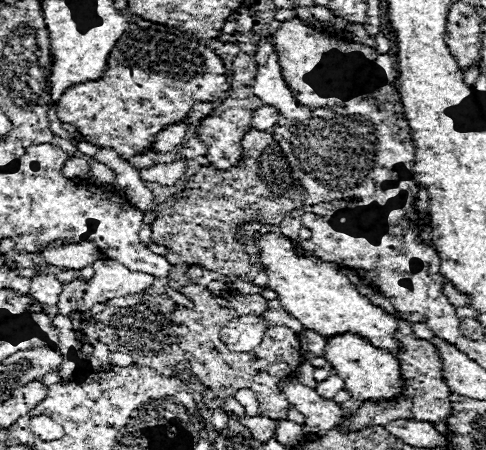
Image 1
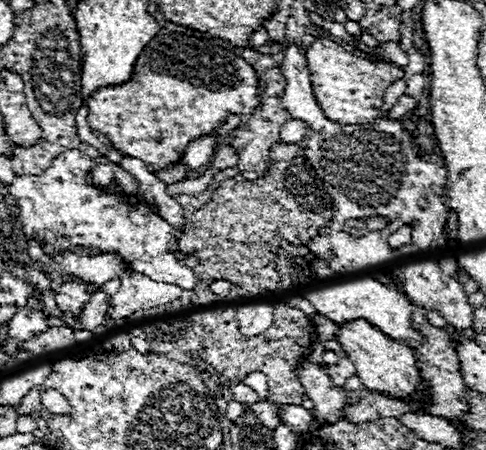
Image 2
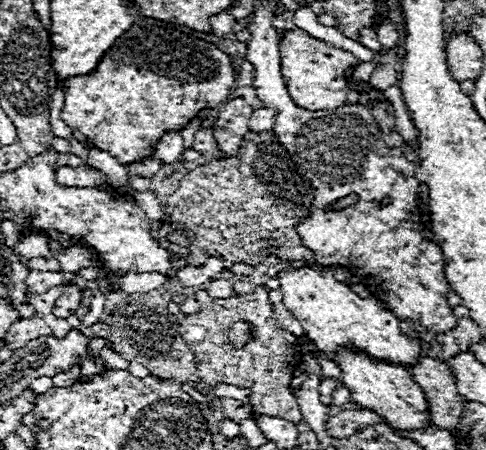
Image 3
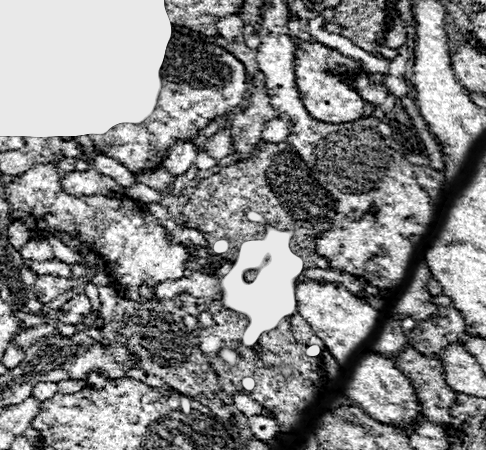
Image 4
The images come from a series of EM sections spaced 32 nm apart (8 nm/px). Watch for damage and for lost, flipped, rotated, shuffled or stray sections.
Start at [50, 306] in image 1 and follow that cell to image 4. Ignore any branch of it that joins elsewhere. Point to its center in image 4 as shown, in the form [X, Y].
[47, 287]

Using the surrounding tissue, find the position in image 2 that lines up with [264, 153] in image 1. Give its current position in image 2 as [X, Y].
[291, 165]

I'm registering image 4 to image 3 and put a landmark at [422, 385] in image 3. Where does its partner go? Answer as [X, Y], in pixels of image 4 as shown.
[405, 373]

